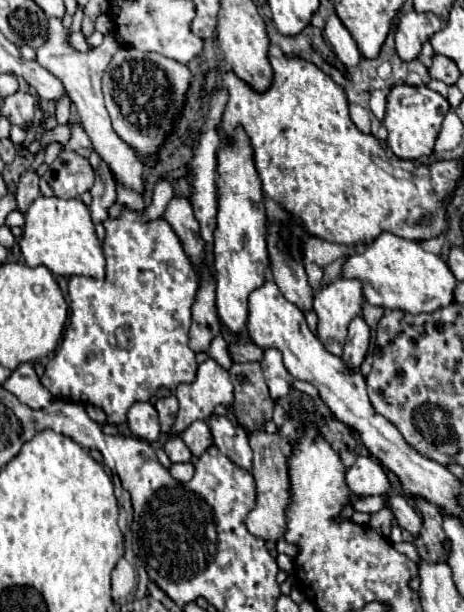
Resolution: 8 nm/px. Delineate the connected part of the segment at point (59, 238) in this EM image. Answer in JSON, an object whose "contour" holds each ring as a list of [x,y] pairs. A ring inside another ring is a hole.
{"contour":[[[37,197],[25,213],[23,237],[19,239],[21,253],[29,267],[45,265],[55,275],[73,277],[85,275],[93,279],[105,277],[105,257],[101,243],[95,235],[89,209],[81,199],[59,199],[59,197]]]}

